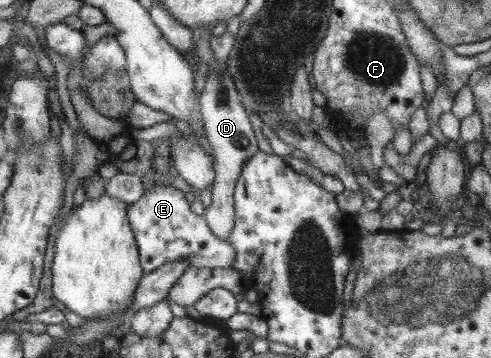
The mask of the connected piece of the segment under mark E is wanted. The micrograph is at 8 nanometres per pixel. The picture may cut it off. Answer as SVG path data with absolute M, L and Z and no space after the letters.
M160 184L146 187L138 201L128 204L127 218L135 236L144 274L174 261L186 261L188 267L206 269L229 268L235 261L237 251L233 245L216 237L204 217L192 213L182 191L174 187Z

